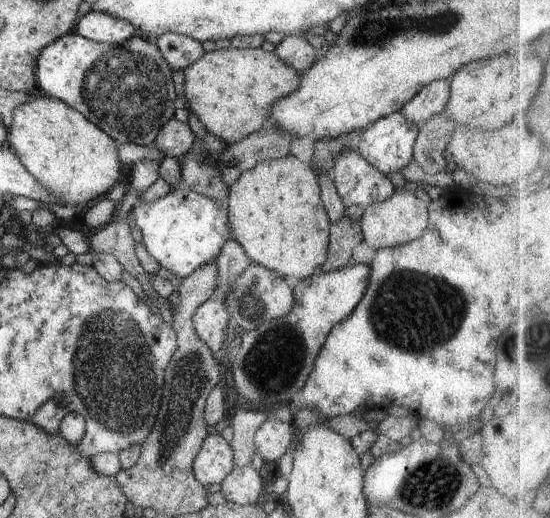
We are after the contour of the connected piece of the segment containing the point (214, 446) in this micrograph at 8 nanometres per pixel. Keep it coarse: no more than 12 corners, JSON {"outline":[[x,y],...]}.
{"outline":[[208,434],[192,471],[203,485],[218,485],[235,468],[222,434]]}

